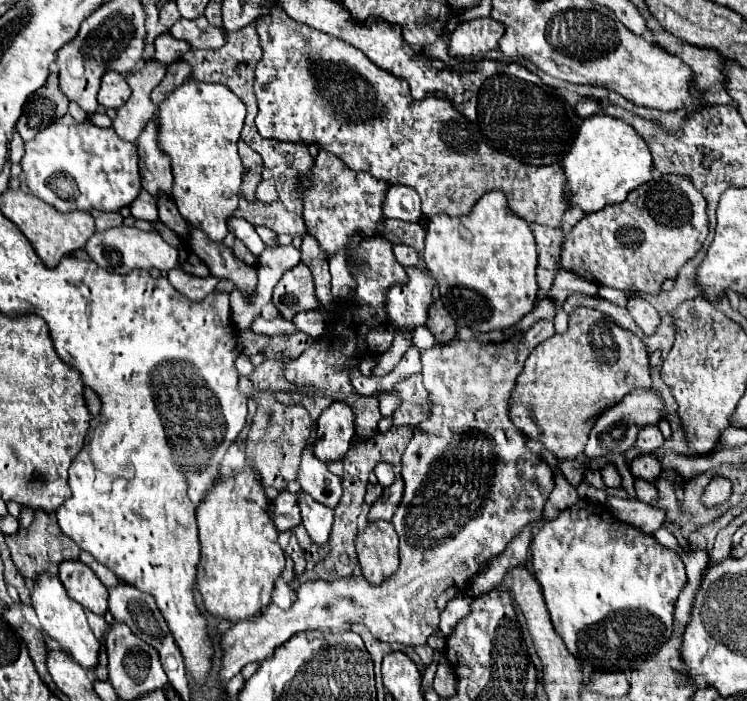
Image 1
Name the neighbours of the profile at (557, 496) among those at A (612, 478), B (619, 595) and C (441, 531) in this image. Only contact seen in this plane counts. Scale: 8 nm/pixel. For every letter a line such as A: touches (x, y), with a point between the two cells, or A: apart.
A: apart
B: touches (562, 510)
C: touches (548, 496)

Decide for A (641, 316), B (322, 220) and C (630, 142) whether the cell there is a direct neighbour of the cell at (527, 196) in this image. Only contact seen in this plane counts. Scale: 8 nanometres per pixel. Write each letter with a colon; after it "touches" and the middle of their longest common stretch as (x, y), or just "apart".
A: apart
B: touches (352, 168)
C: touches (565, 177)

